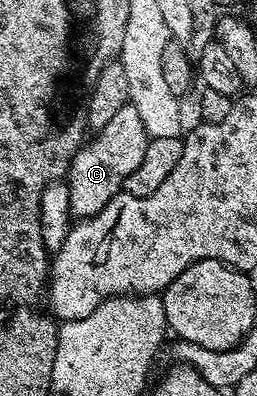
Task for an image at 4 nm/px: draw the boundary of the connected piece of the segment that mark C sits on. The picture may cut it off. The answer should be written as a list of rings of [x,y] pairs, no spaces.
[[[131,105],[118,110],[107,125],[94,132],[93,137],[95,139],[88,138],[72,157],[65,176],[72,216],[80,220],[92,219],[101,213],[101,209],[105,209],[105,205],[109,205],[109,201],[123,191],[125,177],[129,177],[129,173],[137,169],[141,157],[145,157],[149,138],[140,114]]]

